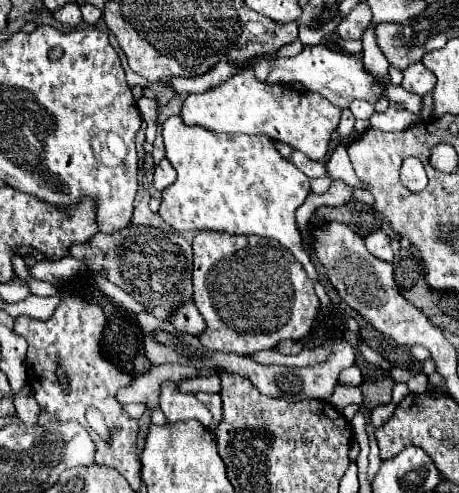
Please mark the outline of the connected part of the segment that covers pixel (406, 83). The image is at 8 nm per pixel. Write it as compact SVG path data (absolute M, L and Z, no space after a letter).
M413 63L403 71L403 83L401 87L407 91L413 91L417 95L427 95L435 87L435 75L423 65L423 63Z

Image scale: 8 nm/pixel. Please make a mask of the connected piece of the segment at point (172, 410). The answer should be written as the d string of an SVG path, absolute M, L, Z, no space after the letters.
M175 383L161 385L161 411L167 417L167 423L197 419L205 429L213 423L209 409L197 401L193 393L177 391Z

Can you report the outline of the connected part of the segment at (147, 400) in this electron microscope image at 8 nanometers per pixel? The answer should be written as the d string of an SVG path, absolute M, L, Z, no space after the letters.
M161 365L153 367L151 371L135 377L131 385L117 391L117 401L121 404L145 403L151 411L159 408L160 385L163 381L174 379L176 384L189 377L197 375L193 367L179 367L179 365Z

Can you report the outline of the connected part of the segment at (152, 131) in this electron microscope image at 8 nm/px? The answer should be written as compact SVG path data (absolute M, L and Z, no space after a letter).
M137 99L137 107L147 123L145 131L146 141L153 143L157 133L157 101L155 99Z

